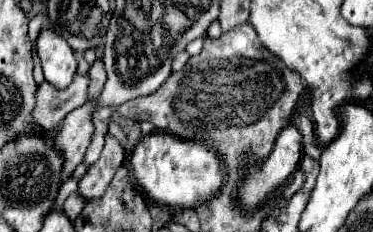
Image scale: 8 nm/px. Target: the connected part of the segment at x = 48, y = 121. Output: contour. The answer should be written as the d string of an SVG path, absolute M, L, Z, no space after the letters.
M75 75L67 91L59 91L47 81L43 81L35 93L35 99L37 99L37 105L33 111L35 125L47 131L55 131L73 109L85 103L87 85L89 85L87 75Z

